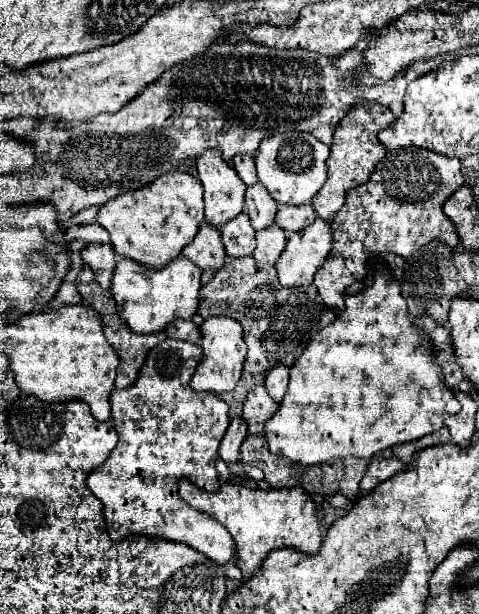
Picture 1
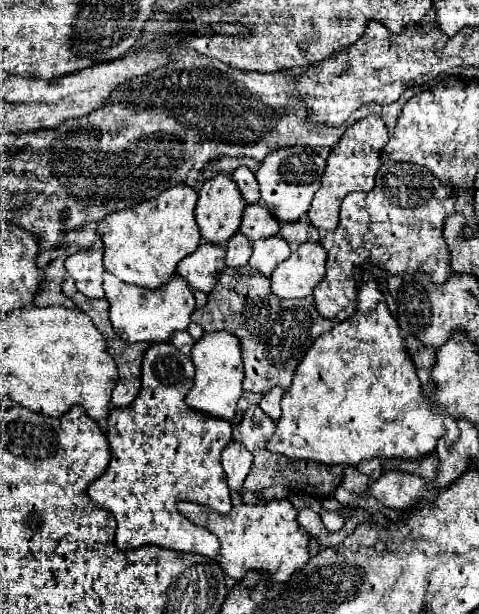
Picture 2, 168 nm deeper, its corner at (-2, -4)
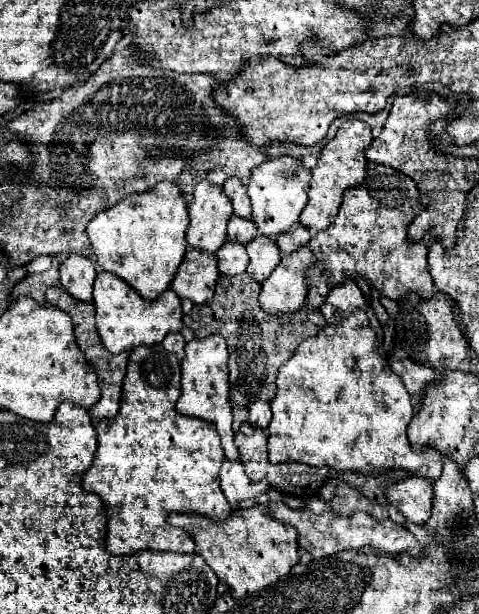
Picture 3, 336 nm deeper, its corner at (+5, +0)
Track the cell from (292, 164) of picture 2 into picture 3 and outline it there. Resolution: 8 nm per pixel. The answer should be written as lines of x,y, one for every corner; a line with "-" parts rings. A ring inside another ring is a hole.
289,155
263,161
253,169
247,193
251,197
251,207
253,207
251,217
257,223
261,235
275,239
279,233
285,233
293,223
299,221
299,215
307,203
309,181
311,181
311,169
303,167
297,159

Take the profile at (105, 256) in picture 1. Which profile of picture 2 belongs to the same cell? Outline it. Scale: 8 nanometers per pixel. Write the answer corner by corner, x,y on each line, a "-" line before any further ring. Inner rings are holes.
78,251
70,257
66,257
66,269
70,277
76,283
76,289
84,293
90,299
102,299
104,289
102,289
102,273
104,273
104,263
102,263
102,251

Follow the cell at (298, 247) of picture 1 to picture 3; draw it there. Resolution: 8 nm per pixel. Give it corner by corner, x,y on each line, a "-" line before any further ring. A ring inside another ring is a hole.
305,245
281,257
277,269
263,281
259,303
273,315
293,313
301,309
307,297
307,269
315,263
315,255

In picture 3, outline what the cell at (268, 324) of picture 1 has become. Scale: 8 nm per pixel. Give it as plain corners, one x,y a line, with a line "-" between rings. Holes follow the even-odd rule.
247,273
237,277
221,275
215,295
205,305
195,305
183,323
195,331
195,337
221,335
229,345
229,397
237,405
251,405
253,401
271,401
275,397
275,377
301,341
319,333
319,327
307,319
307,307
289,315
269,315
259,305
261,285

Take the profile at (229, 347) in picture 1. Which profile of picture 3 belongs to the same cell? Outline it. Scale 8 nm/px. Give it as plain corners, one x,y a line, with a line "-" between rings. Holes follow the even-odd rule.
211,335
203,339
193,339
185,345
185,357
181,361
181,397
177,401
177,411
211,421
219,435
225,449
227,459
239,459
237,447
233,443
231,431
231,401
229,401
229,367
227,367
227,345
221,335

